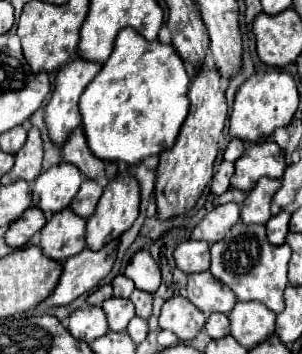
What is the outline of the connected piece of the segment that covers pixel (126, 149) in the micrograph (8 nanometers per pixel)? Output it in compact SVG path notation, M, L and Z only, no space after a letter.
M121 29L111 57L103 63L103 69L87 85L79 101L89 149L99 159L123 161L127 165L137 165L141 159L169 149L175 143L181 123L189 111L187 89L189 89L189 77L185 71L185 63L179 57L179 53L175 53L175 47L171 43L161 43L157 39L147 41L145 37L139 37L135 29Z

